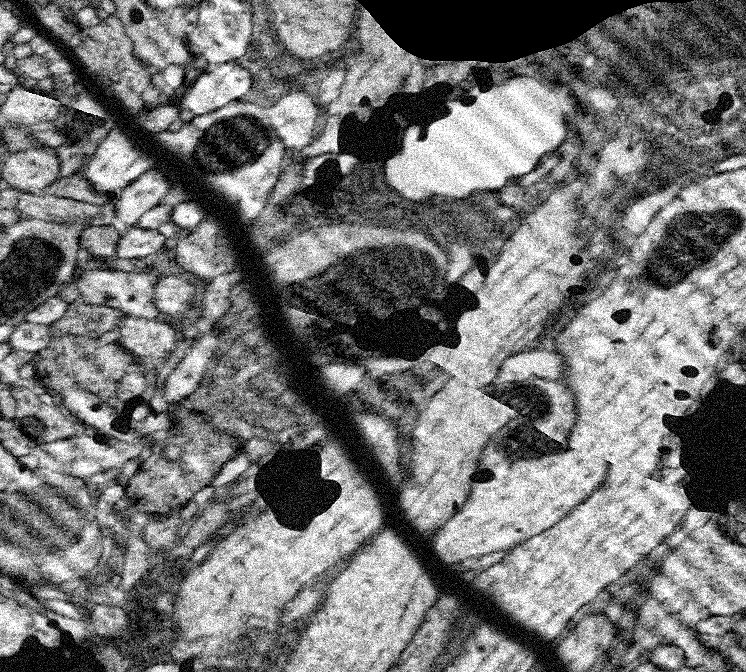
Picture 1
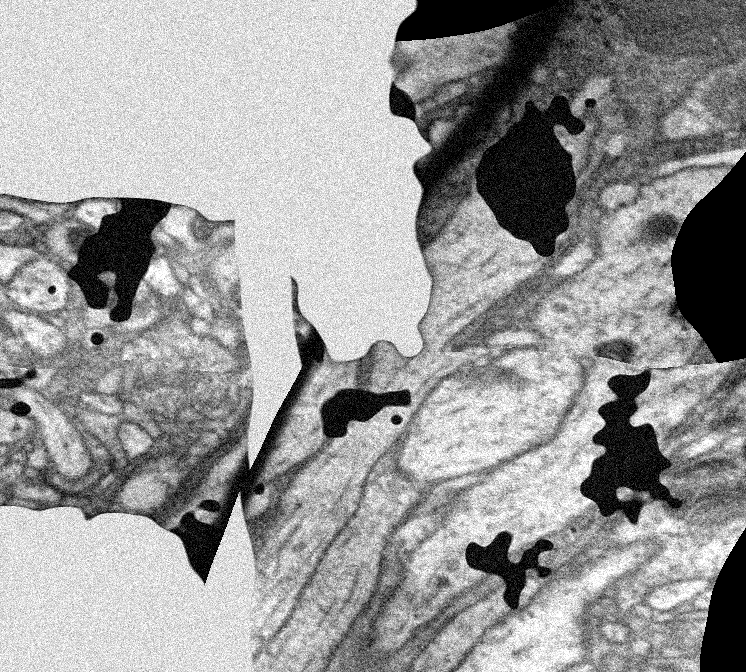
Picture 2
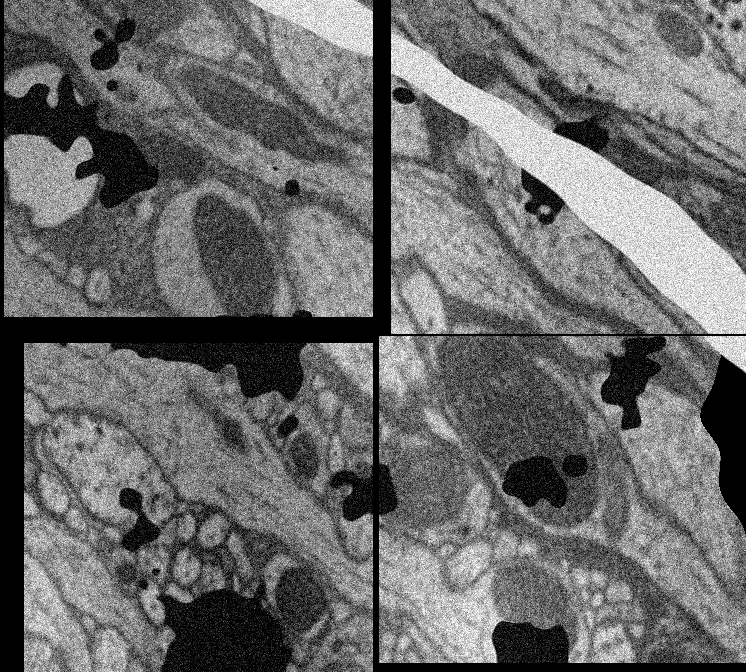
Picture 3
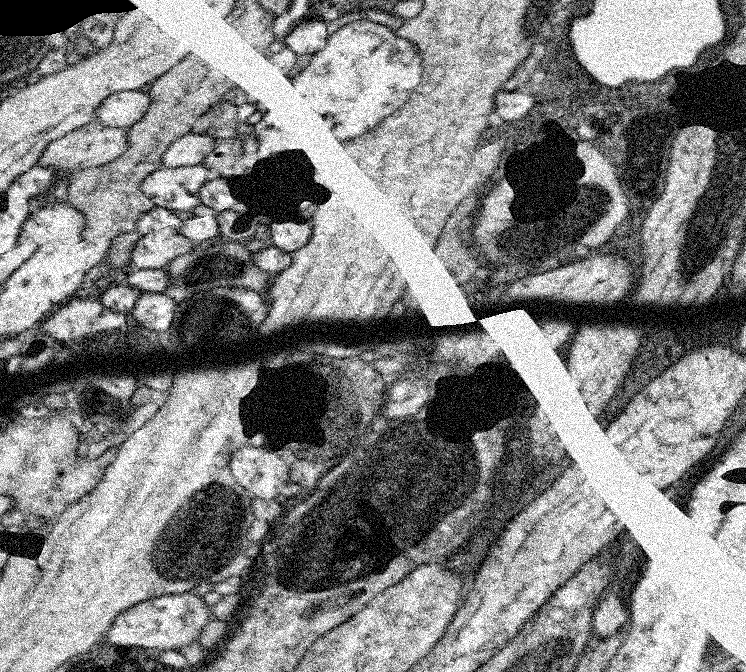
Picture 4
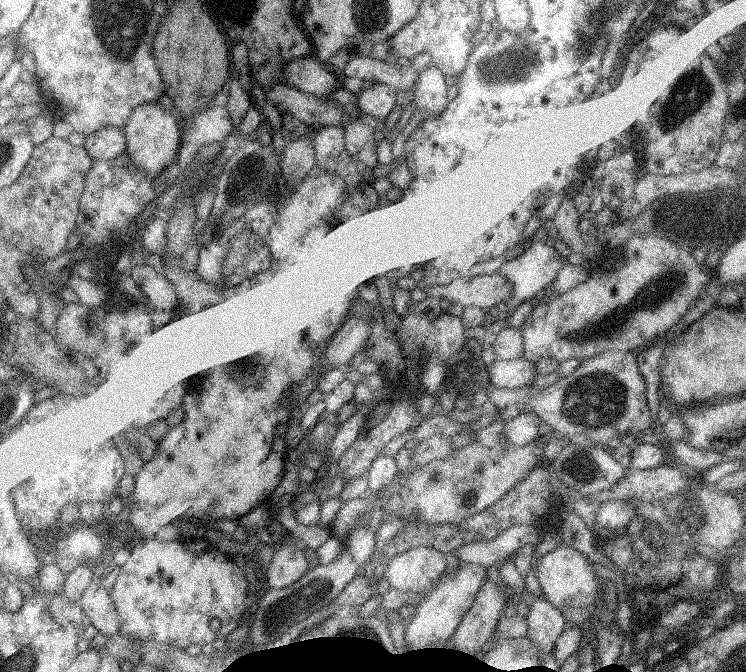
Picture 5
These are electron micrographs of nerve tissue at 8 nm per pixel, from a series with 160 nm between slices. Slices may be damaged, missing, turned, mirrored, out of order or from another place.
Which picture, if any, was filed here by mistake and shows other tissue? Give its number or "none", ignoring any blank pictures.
5

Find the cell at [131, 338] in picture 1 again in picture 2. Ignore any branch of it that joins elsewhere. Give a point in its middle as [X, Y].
[44, 339]

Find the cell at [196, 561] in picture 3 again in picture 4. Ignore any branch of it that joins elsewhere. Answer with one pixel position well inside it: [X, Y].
[221, 194]

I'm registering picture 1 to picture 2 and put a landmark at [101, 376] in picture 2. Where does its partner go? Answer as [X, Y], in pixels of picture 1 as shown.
[199, 391]

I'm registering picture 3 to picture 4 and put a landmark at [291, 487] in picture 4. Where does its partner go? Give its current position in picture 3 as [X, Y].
[495, 503]

